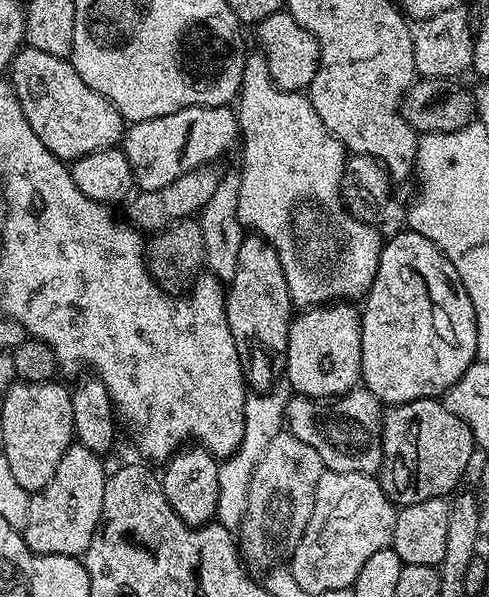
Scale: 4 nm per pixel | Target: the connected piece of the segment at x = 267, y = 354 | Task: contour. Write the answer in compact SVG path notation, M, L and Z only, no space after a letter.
M245 235L238 250L234 278L226 288L226 314L230 334L234 334L234 346L238 346L245 385L253 393L273 391L277 387L276 379L279 376L281 379L286 372L288 331L294 319L294 305L290 290L286 290L282 262L278 262L278 254L266 238Z

